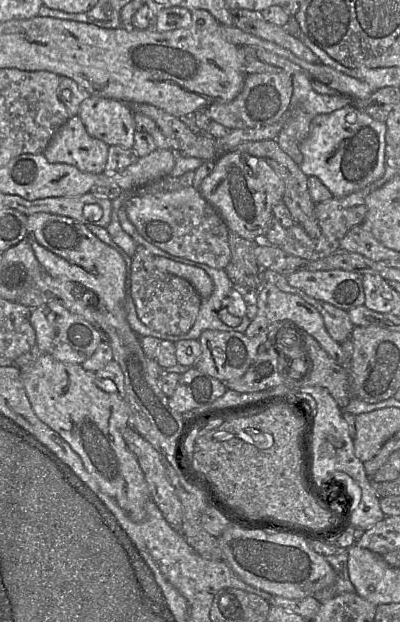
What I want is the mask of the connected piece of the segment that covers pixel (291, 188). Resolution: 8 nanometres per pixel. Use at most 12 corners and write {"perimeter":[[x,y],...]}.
{"perimeter":[[277,141],[244,142],[284,182],[283,203],[313,239],[321,235],[308,177]]}

